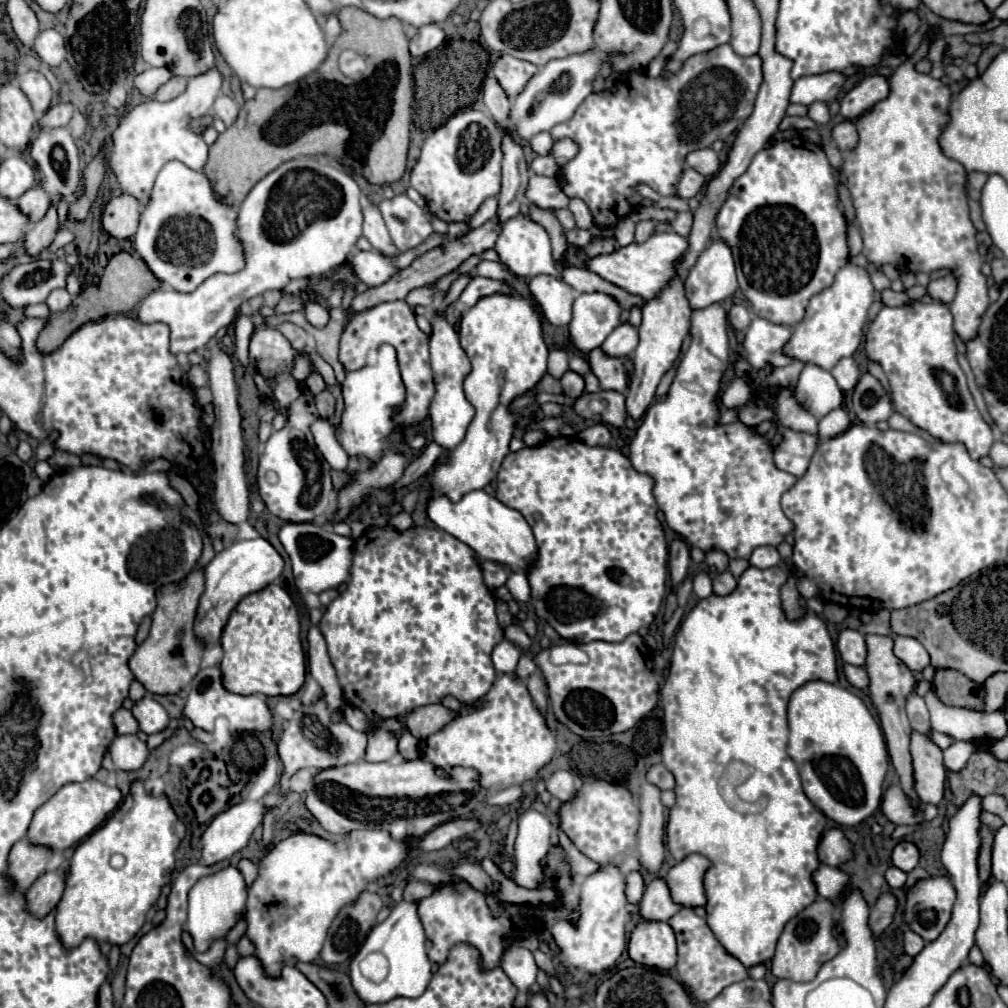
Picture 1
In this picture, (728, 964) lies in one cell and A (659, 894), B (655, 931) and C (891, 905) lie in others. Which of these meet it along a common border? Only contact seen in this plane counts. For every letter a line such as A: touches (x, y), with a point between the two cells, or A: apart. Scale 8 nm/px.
A: touches (674, 914)
B: touches (676, 944)
C: apart

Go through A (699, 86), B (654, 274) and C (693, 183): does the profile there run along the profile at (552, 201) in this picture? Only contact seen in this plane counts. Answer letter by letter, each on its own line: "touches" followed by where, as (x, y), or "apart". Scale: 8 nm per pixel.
A: touches (561, 189)
B: apart
C: apart

